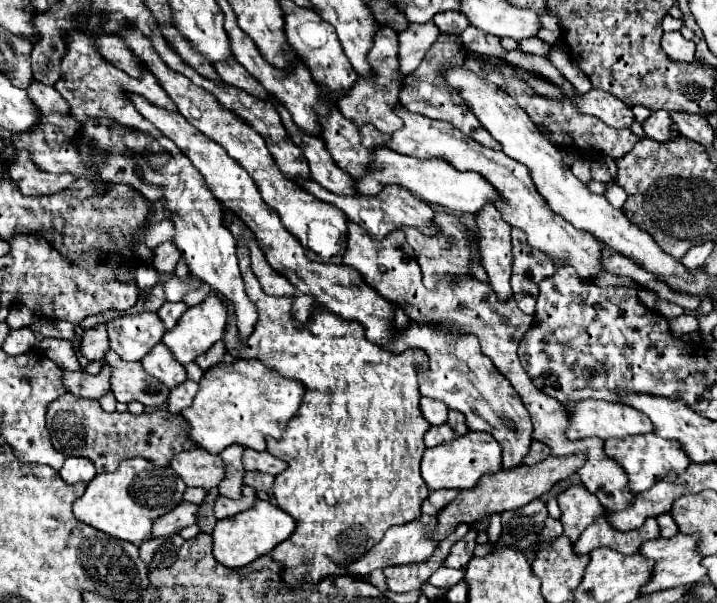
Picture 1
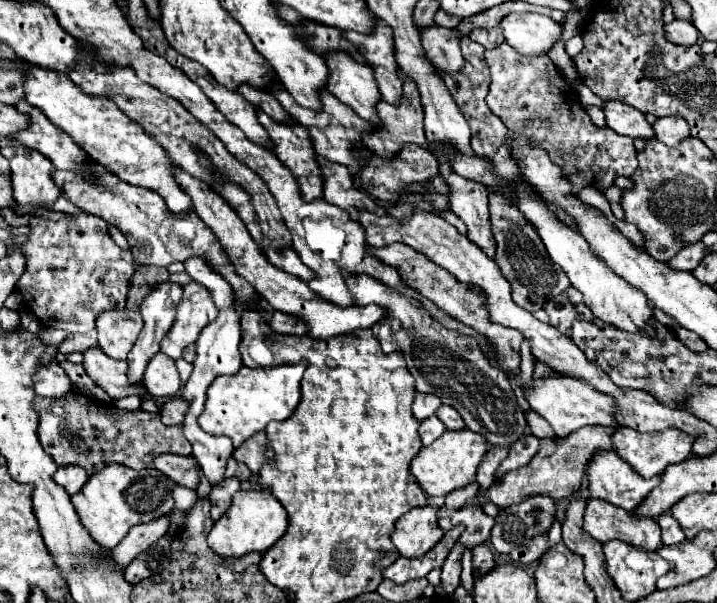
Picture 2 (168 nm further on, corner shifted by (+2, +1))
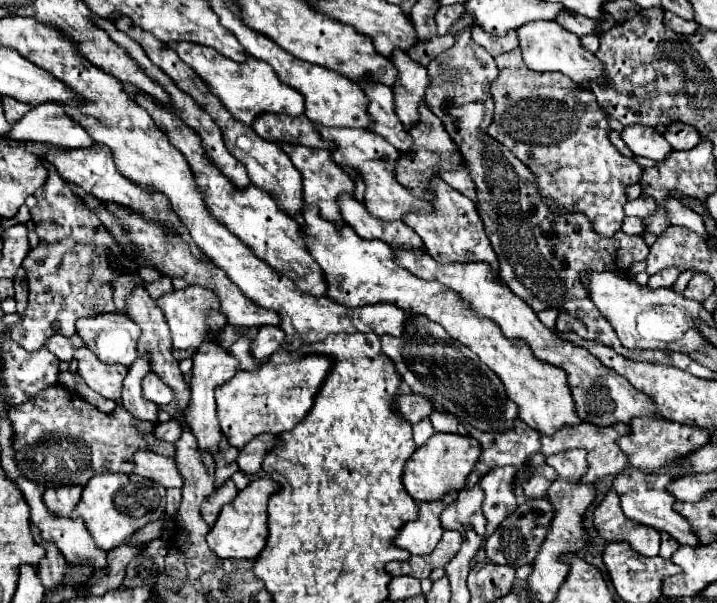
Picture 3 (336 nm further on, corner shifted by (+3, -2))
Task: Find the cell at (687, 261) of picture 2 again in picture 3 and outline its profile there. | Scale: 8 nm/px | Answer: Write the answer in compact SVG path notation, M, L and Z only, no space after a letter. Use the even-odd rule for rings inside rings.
M668 267L668 269L664 269L664 271L654 273L654 275L650 277L648 285L650 285L652 289L660 289L660 287L672 287L672 285L674 285L674 281L678 279L678 275L680 275L680 269L678 269L678 267Z

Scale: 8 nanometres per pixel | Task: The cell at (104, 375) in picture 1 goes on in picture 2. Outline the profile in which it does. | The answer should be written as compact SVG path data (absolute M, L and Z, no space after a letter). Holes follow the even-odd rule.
M53 360L53 364L37 368L37 372L33 376L33 390L39 396L63 398L69 392L73 392L73 386L71 386L67 374L63 372L63 368L59 366L59 362Z

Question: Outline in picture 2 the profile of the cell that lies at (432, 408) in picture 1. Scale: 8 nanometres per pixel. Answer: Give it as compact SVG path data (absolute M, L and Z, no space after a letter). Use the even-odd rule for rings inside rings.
M415 394L413 400L413 416L417 420L425 420L435 414L435 410L441 406L441 400L433 394Z

